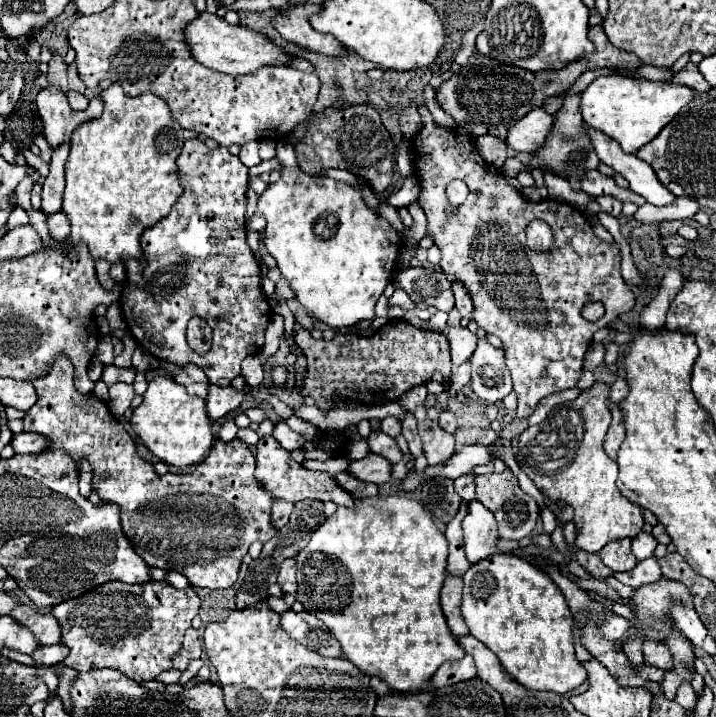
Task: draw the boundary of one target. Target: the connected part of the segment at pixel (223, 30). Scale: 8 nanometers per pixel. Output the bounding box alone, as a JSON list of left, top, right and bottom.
[184,11,292,75]

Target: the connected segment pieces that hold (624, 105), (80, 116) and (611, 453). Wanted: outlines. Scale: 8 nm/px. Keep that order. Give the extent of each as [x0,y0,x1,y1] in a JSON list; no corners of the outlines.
[[582,77,694,153],[36,87,103,149],[604,403,624,461]]

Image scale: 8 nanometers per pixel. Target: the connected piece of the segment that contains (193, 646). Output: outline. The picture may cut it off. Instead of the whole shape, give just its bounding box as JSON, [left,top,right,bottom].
[172,627,202,671]

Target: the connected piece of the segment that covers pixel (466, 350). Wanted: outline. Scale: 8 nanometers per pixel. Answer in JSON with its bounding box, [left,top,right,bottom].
[440,325,478,367]

